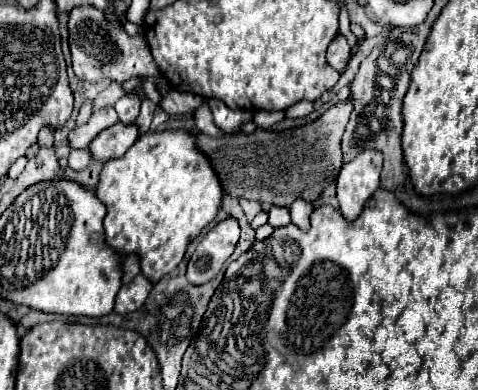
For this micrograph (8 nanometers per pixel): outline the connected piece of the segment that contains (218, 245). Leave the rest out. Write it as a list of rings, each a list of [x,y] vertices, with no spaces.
[[[233,217],[217,223],[197,245],[187,265],[187,277],[193,285],[211,281],[223,267],[223,263],[235,251],[239,241],[239,223]]]

